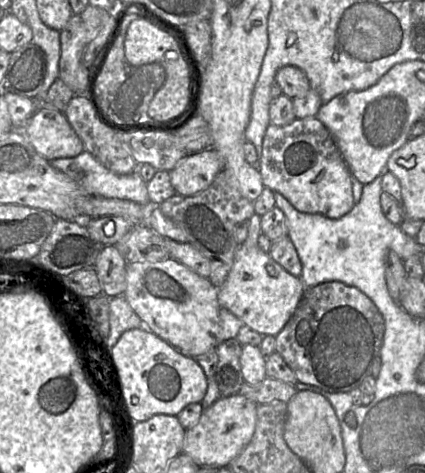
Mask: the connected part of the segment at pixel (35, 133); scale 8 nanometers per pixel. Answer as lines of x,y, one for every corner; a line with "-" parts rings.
42,105
22,131
36,152
48,161
81,154
83,143
59,110

